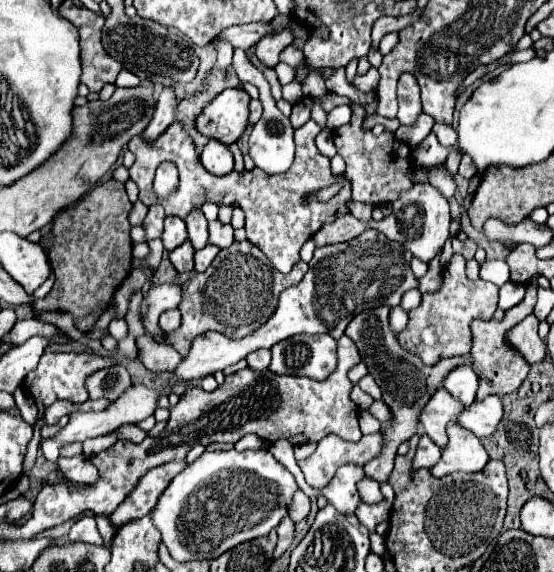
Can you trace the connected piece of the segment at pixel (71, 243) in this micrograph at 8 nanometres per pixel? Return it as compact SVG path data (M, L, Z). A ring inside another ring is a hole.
M108 179L104 185L96 185L78 203L54 217L54 243L48 251L48 259L54 267L56 281L46 297L34 299L34 313L70 313L82 333L94 329L114 291L132 271L132 225L128 225L130 211L132 203L124 185Z

